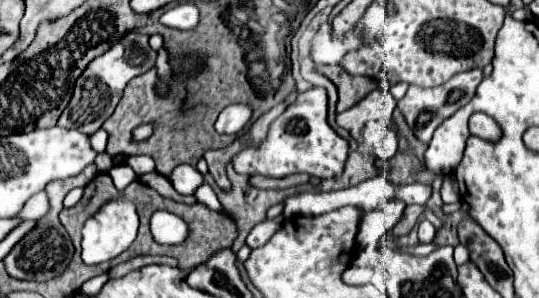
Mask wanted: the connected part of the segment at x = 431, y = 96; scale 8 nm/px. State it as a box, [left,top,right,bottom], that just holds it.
[398,69,482,143]

